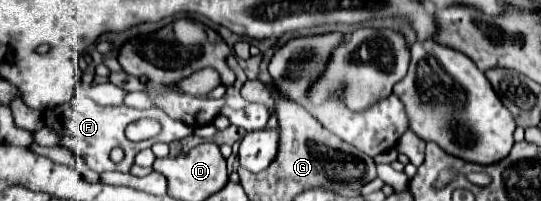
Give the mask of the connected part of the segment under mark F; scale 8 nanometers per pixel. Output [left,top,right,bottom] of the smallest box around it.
[60,84,192,172]

